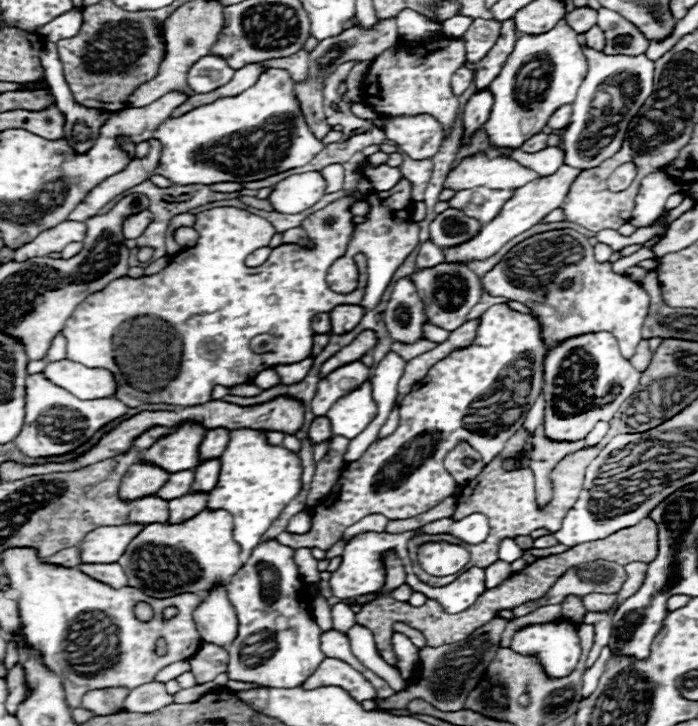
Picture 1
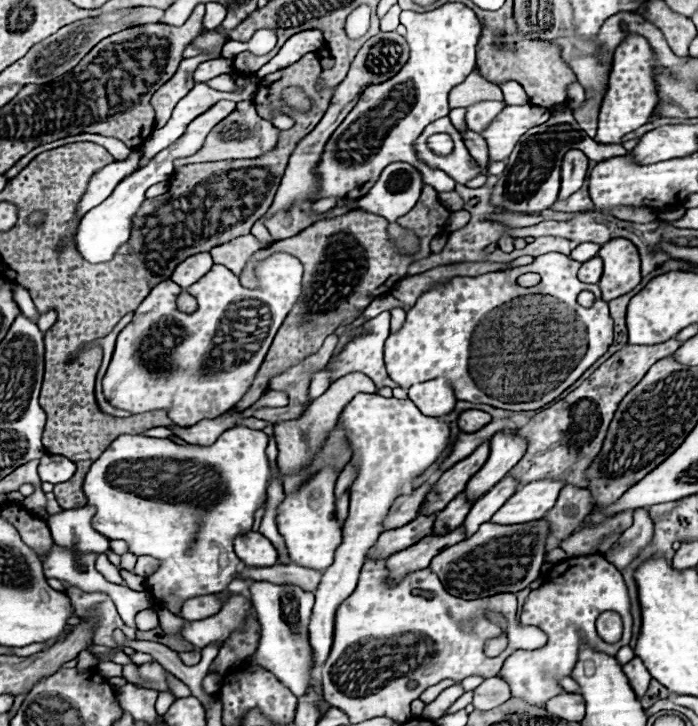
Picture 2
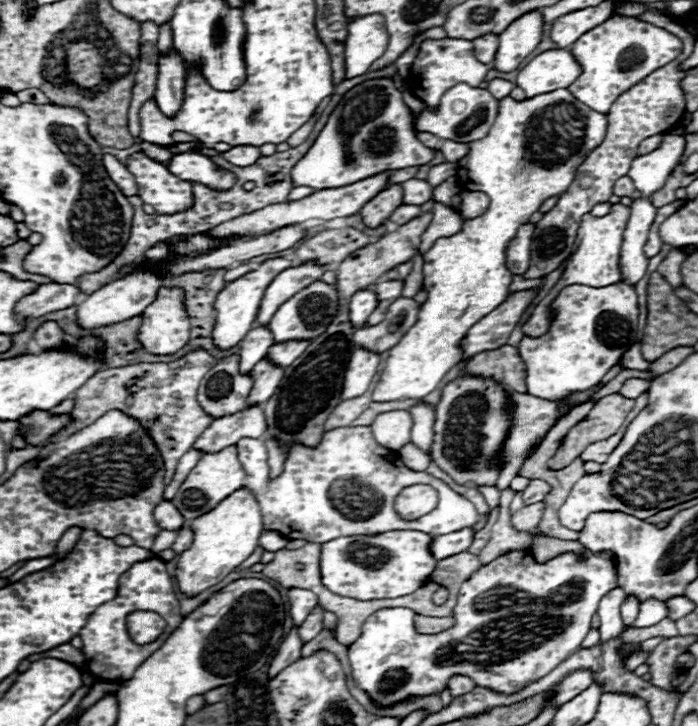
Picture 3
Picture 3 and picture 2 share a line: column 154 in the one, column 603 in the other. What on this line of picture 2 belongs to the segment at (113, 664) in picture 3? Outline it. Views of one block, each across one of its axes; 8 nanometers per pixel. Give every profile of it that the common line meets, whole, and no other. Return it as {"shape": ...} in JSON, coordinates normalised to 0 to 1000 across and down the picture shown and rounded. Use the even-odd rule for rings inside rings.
{"shape":[[[845,763],[831,769],[811,769],[799,774],[782,793],[779,804],[771,813],[762,813],[751,829],[745,843],[745,860],[771,862],[785,873],[785,887],[771,895],[739,895],[734,904],[725,906],[716,931],[731,942],[736,961],[751,961],[756,970],[779,972],[791,959],[808,953],[799,945],[802,931],[817,931],[831,887],[837,884],[831,871],[837,871],[840,884],[868,901],[883,901],[891,890],[903,884],[905,876],[905,848],[903,848],[903,824],[894,804],[891,791],[874,777],[862,763]],[[862,843],[883,843],[891,848],[894,871],[891,879],[880,887],[865,884],[854,873],[854,851]]]}

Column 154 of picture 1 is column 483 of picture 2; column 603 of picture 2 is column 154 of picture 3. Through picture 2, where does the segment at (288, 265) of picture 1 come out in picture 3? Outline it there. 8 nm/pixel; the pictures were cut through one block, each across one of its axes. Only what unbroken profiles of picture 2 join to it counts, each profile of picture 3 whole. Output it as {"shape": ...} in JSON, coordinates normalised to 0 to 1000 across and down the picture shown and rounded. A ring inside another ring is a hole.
{"shape":[[[232,394],[226,399],[226,410],[206,427],[203,433],[203,449],[198,452],[195,468],[201,471],[201,477],[215,485],[215,488],[226,488],[226,490],[244,490],[252,488],[258,479],[264,479],[272,468],[272,441],[269,441],[269,430],[264,421],[264,399],[261,397],[246,397],[246,394]]]}

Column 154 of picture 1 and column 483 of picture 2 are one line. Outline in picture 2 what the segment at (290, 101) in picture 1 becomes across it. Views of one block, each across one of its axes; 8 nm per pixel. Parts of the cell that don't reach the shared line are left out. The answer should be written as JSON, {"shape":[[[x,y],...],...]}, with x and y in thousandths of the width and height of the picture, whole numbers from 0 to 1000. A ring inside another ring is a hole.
{"shape":[[[751,143],[751,146],[725,146],[705,171],[691,182],[699,196],[702,223],[719,223],[731,215],[745,187],[765,174],[779,171],[788,163],[785,149]]]}

